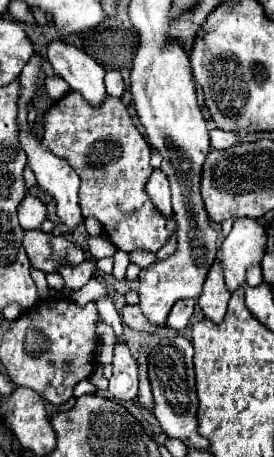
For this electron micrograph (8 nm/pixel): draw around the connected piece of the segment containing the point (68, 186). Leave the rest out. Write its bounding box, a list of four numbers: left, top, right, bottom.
[21,126,83,234]

